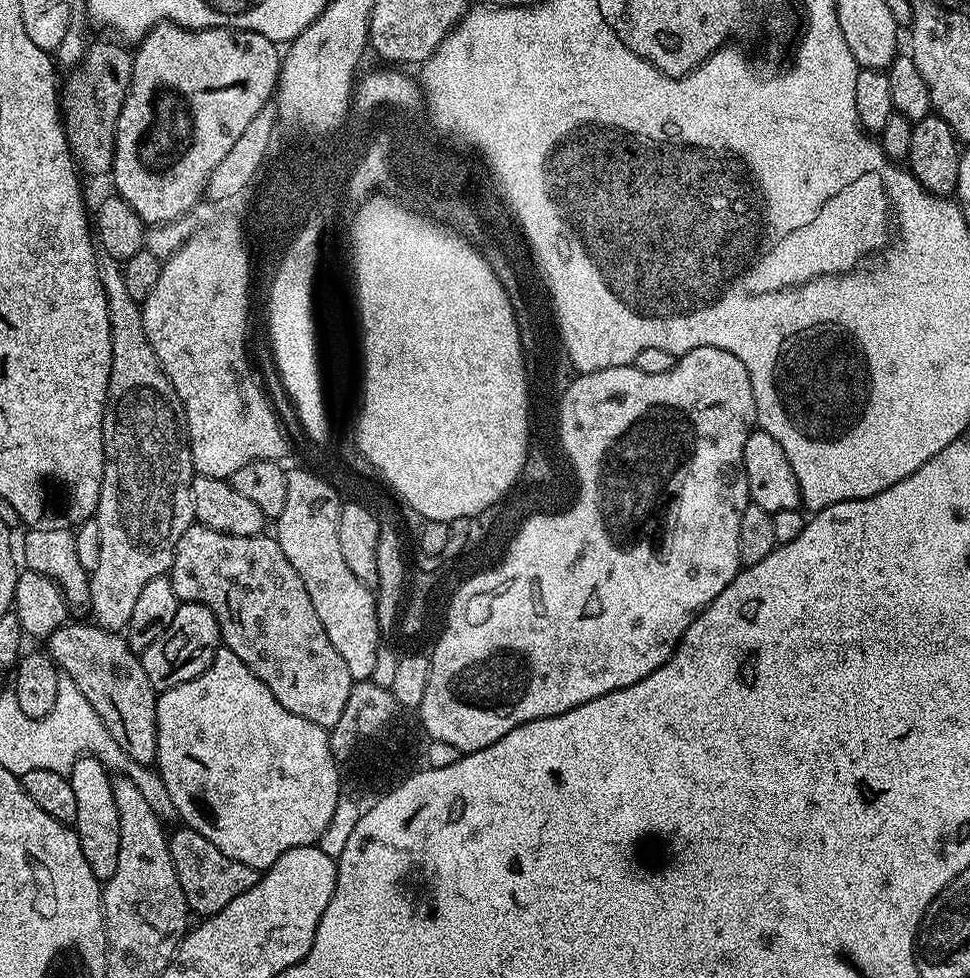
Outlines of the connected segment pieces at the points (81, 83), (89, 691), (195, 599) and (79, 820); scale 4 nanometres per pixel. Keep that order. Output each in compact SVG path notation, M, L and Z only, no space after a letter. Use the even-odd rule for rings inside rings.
M119 39L95 40L88 45L87 52L75 68L67 73L68 81L63 81L62 91L59 93L60 111L64 133L68 139L68 149L81 169L84 168L92 176L100 176L111 173L114 154L116 153L116 127L118 116L122 114L122 106L126 102L126 94L130 90L130 78L132 77L131 51L127 52L125 45Z
M95 622L63 624L46 637L46 651L63 672L74 678L74 686L82 690L86 702L94 706L94 714L102 718L106 730L134 758L134 762L151 765L158 750L156 725L156 697L146 670L142 670L139 655L128 645L121 633L108 632Z
M194 522L186 530L186 534L178 538L170 579L174 586L174 594L180 601L186 604L201 604L215 614L223 647L234 650L234 654L238 654L238 658L246 662L250 671L268 687L274 698L278 698L278 702L282 702L282 706L286 706L286 710L290 710L290 714L298 714L298 718L306 718L306 722L314 722L325 730L331 730L338 722L338 718L342 718L342 709L346 707L346 698L350 698L350 690L354 683L352 675L350 670L346 670L346 662L342 662L342 654L338 654L338 650L334 650L334 645L330 643L330 638L326 638L326 630L322 630L322 622L310 602L310 594L306 594L306 586L302 586L302 578L298 578L298 570L294 570L286 554L282 554L282 546L278 546L275 535L231 536Z
M80 756L67 778L70 786L74 786L74 799L78 802L74 831L78 842L82 842L82 854L86 854L86 862L90 862L90 870L94 870L96 876L110 877L114 874L114 866L118 866L120 845L120 823L118 806L114 806L113 777L97 756Z

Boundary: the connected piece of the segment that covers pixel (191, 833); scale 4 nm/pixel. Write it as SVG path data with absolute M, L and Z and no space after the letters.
M180 826L176 833L171 833L168 836L168 849L182 894L188 903L188 911L195 915L197 912L197 917L207 918L218 914L218 910L230 906L238 894L246 894L246 890L260 881L261 873L254 866L245 866L242 862L234 862L234 858L226 858L226 854L222 854L214 842L202 838L202 834L193 828Z

